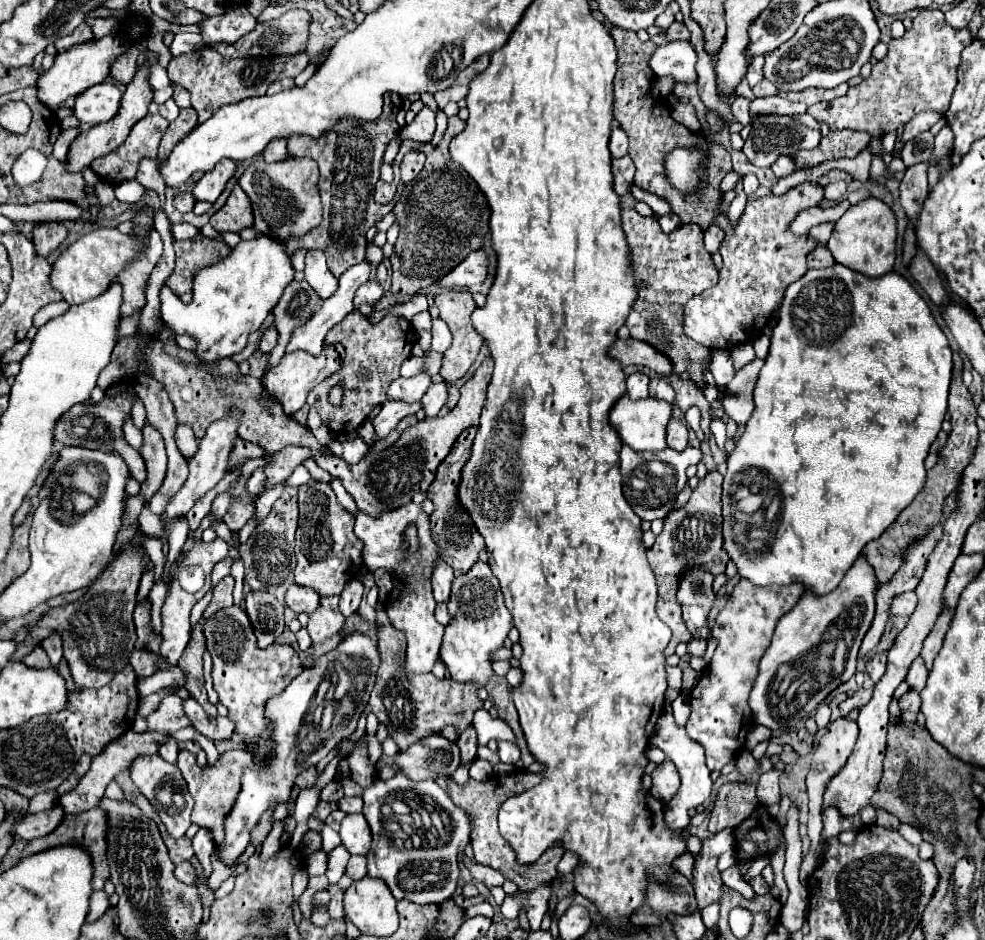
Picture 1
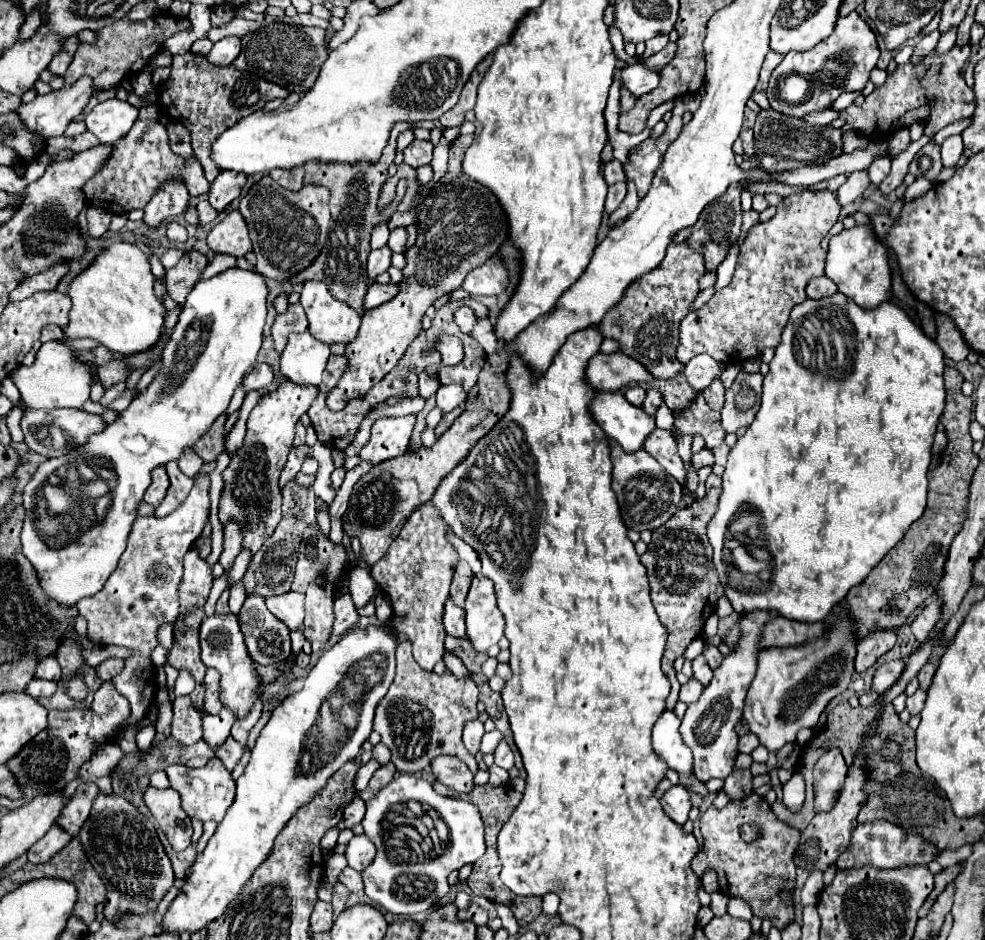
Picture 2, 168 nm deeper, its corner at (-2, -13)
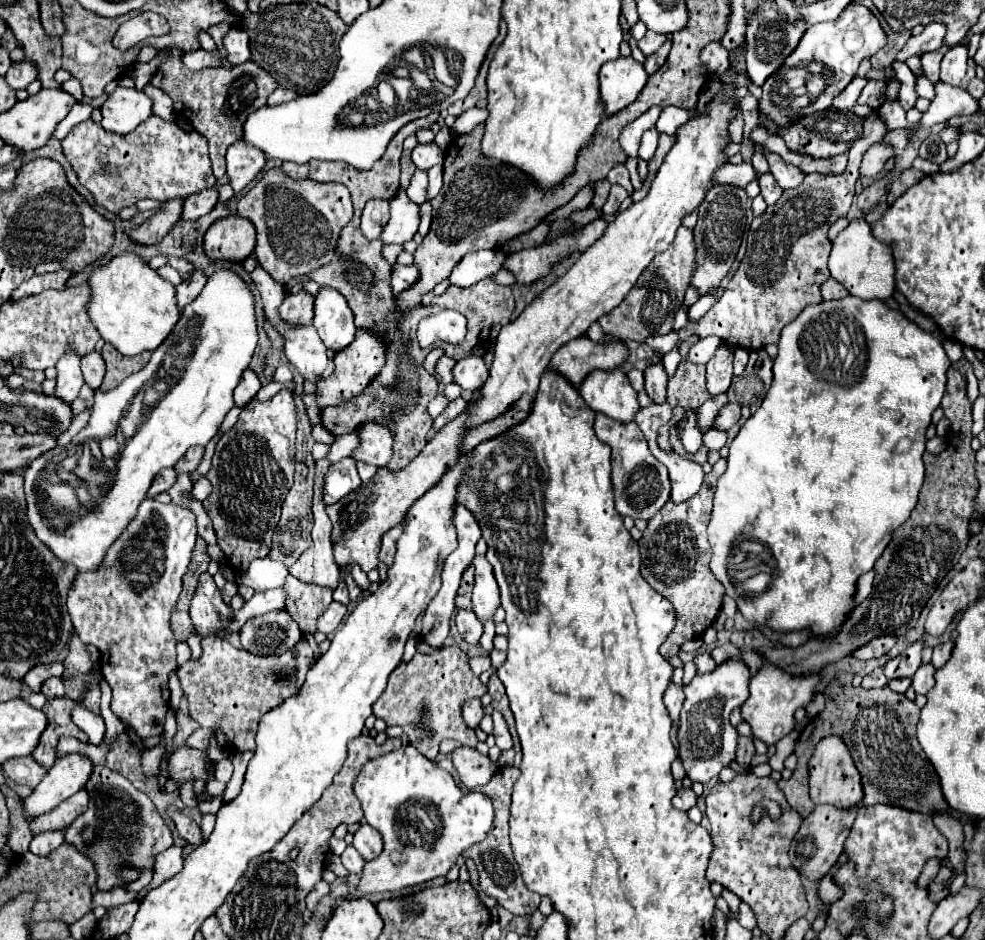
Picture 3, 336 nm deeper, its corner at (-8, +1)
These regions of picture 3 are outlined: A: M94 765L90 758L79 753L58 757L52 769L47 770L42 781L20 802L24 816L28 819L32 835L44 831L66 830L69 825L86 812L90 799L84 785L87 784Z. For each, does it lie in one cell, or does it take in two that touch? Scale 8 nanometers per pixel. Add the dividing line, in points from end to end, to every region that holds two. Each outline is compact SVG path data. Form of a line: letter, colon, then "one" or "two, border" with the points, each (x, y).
A: two, border (83, 788), (65, 798), (51, 811), (28, 819)

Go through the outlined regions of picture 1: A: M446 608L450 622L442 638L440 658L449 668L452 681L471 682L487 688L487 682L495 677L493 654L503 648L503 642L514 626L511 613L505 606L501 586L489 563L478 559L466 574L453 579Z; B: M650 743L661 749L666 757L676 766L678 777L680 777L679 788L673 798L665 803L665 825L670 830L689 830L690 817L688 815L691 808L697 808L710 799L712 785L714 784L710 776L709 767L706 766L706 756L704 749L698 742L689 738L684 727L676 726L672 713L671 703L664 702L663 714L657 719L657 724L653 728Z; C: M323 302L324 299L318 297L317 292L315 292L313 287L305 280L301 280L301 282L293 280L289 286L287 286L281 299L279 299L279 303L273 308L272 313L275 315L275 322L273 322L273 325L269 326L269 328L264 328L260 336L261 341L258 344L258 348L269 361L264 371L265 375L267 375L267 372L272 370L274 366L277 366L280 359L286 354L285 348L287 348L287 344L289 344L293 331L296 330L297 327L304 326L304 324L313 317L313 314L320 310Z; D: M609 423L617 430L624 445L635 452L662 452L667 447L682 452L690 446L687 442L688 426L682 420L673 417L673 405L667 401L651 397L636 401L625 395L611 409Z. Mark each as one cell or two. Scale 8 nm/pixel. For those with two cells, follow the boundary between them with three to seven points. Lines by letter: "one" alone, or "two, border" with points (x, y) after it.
A: one
B: one
C: two, border (274, 324), (277, 330), (277, 339), (266, 357)
D: two, border (674, 418), (668, 422), (665, 429), (665, 440), (668, 446)

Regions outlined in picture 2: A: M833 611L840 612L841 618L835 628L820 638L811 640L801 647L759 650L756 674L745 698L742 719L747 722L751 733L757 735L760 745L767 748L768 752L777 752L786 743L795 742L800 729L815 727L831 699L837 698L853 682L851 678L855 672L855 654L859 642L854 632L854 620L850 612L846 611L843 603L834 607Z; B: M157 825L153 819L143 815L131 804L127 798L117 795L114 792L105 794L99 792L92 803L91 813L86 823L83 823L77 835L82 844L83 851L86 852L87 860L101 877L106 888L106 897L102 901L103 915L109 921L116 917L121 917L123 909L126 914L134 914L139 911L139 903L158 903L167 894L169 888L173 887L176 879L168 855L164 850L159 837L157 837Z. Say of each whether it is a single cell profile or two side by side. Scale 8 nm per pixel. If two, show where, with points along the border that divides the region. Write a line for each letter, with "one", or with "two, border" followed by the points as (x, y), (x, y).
A: one
B: one

